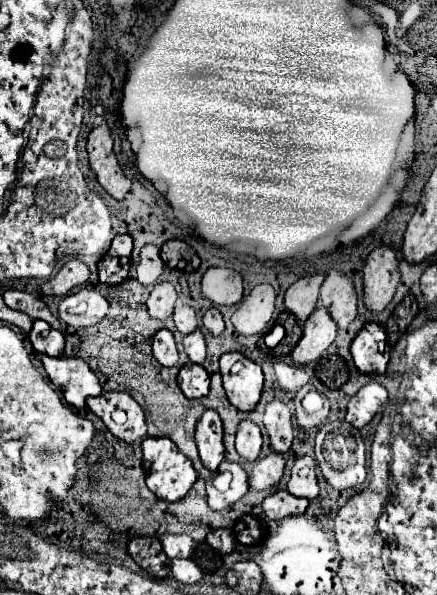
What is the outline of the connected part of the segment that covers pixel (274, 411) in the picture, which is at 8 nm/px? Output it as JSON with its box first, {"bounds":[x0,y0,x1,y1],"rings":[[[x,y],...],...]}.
{"bounds":[264,399,294,453],"rings":[[[274,399],[266,405],[264,427],[270,435],[270,443],[274,451],[286,453],[292,445],[292,433],[294,433],[292,421],[290,421],[290,409],[286,407],[286,403],[282,403],[280,399]]]}

